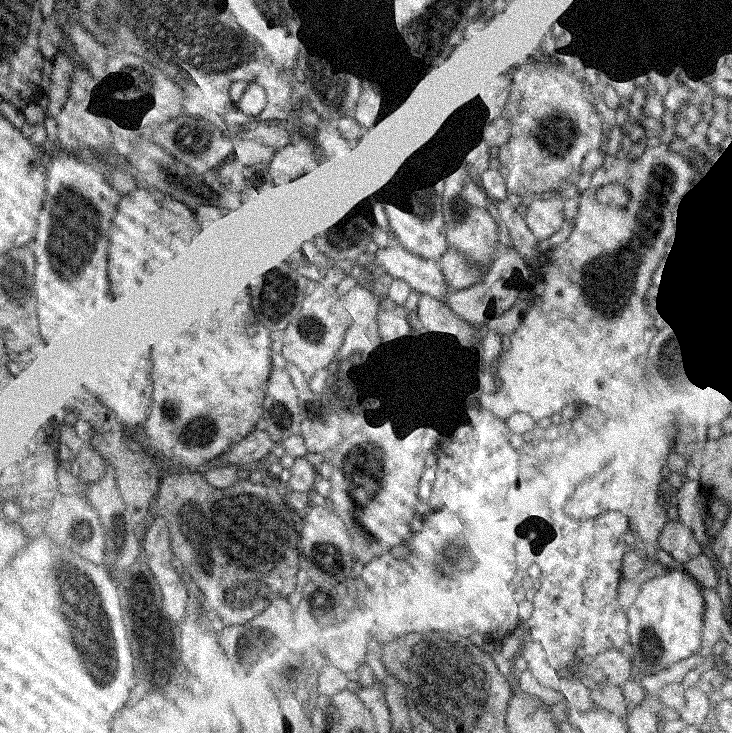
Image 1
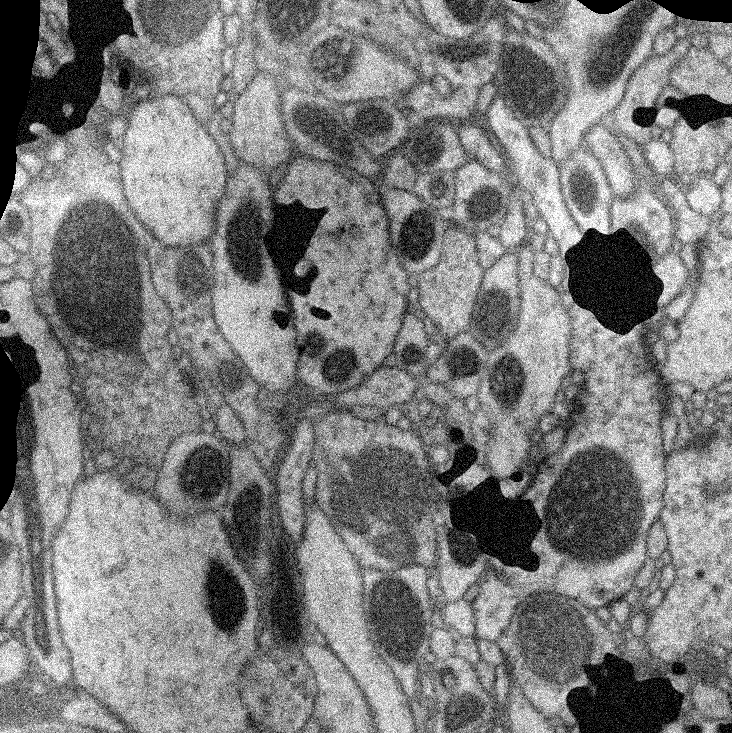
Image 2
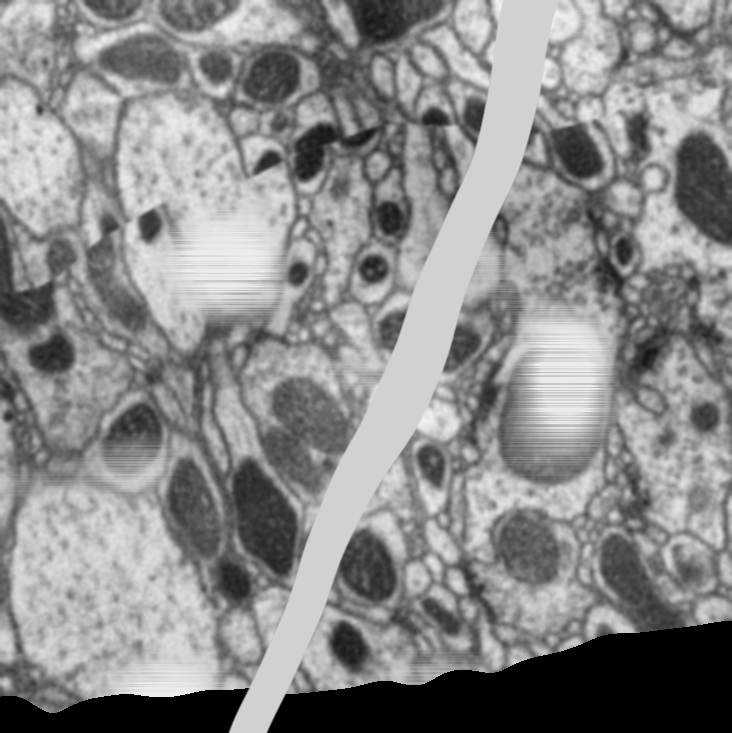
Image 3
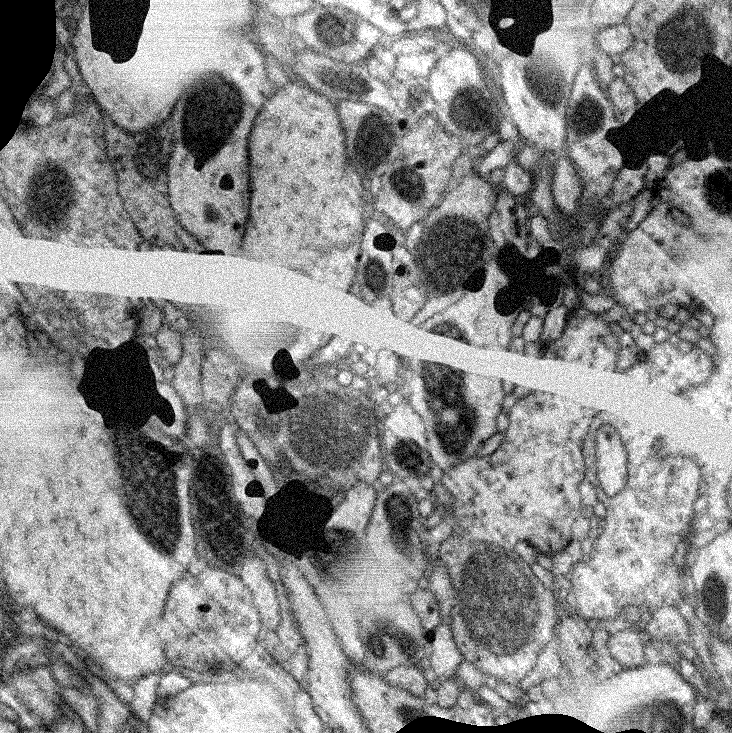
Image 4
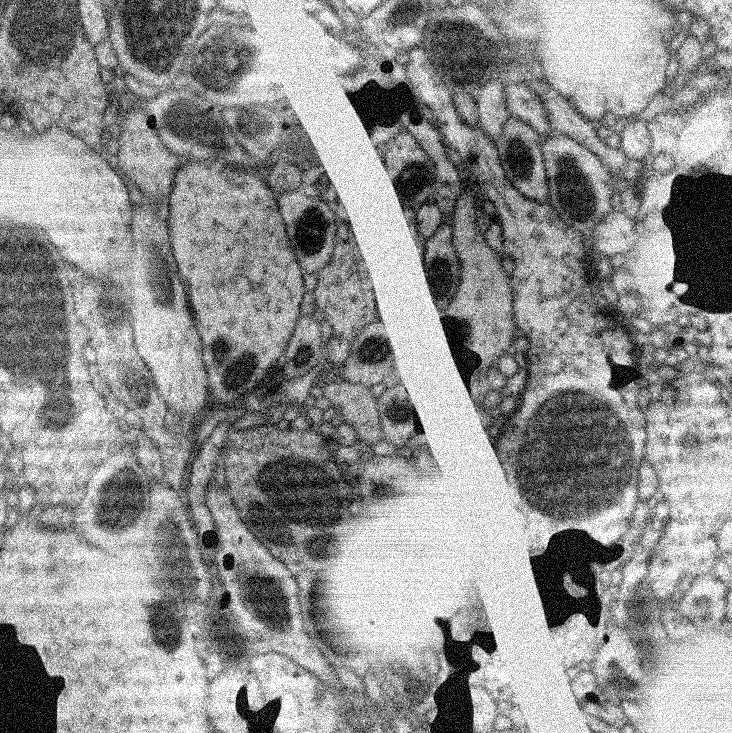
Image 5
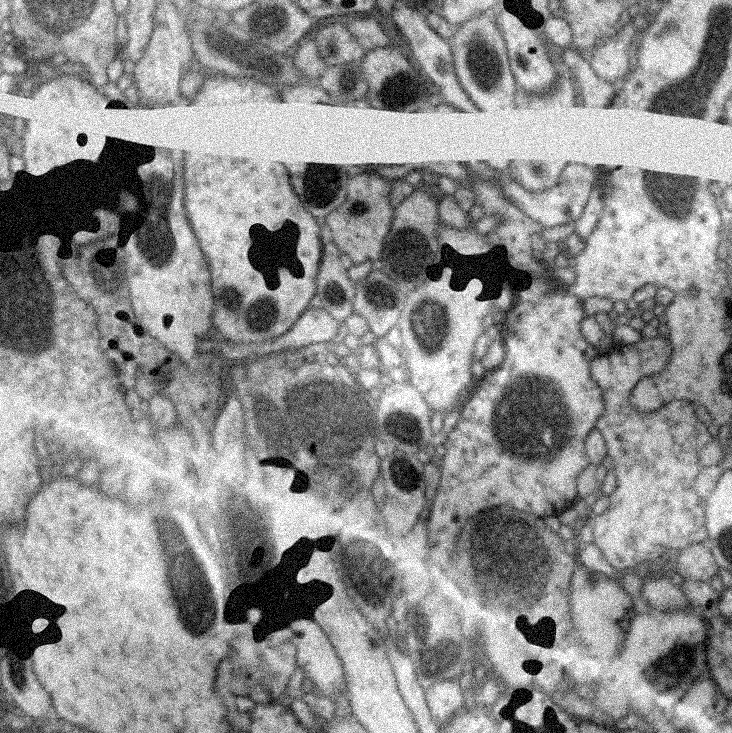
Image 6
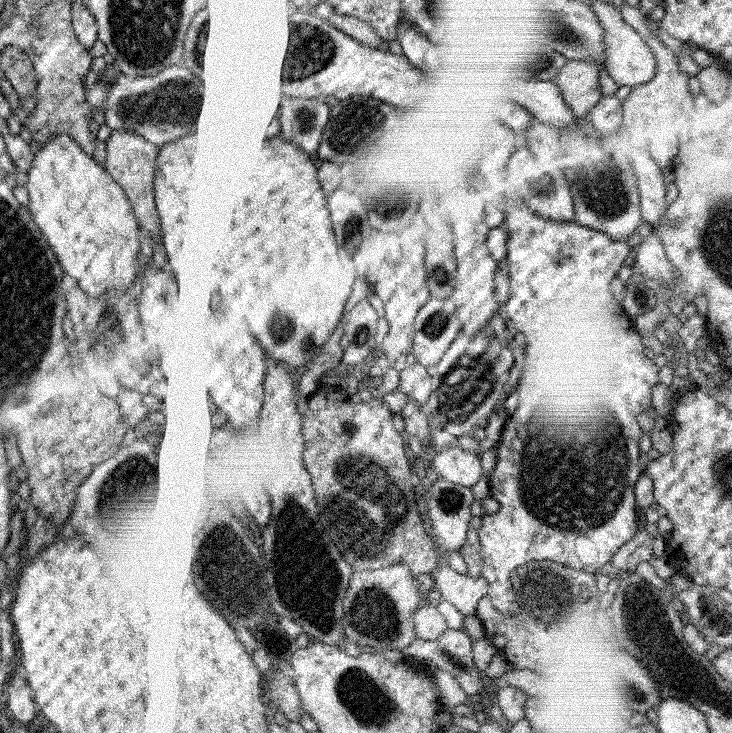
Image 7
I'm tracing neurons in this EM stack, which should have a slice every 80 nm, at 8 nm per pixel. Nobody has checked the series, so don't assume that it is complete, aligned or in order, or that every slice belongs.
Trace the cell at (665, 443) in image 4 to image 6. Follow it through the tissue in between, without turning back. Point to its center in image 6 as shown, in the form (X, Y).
(662, 228)

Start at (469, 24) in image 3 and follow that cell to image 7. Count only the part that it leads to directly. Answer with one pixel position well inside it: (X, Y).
(577, 80)

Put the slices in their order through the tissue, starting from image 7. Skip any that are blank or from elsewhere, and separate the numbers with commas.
7, 3, 5, 2, 6, 1, 4

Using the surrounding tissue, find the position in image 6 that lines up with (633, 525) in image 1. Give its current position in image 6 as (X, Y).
(698, 415)

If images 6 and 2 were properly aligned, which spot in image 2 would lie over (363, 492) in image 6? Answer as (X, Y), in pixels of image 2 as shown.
(417, 559)

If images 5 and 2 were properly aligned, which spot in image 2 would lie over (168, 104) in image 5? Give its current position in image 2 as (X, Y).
(292, 93)

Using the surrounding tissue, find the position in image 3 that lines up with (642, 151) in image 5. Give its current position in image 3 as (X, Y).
(638, 110)

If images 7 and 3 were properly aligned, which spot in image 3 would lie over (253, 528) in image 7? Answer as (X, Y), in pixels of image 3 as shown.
(212, 474)

